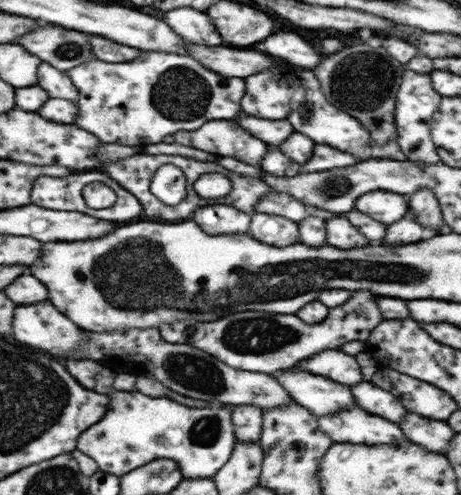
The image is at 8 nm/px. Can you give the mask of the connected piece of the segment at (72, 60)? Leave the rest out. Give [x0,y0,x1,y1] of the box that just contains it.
[19,26,96,71]

